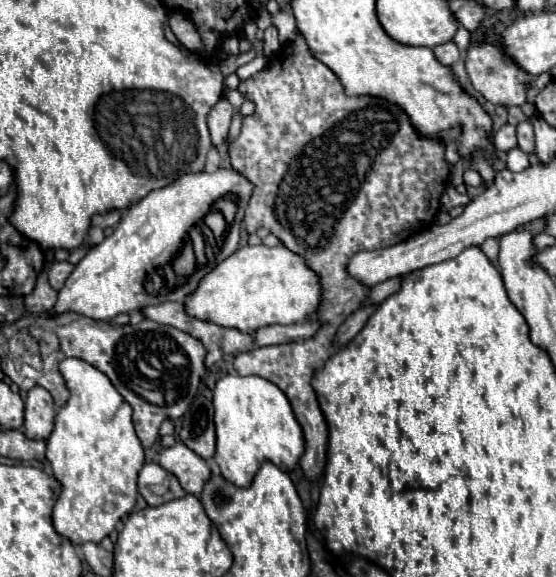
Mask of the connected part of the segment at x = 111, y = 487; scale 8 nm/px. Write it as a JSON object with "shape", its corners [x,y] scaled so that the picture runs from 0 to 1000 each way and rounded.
{"shape":[[[146,622],[110,626],[106,643],[128,674],[128,688],[99,723],[99,744],[85,761],[81,785],[99,830],[110,837],[110,858],[95,879],[95,913],[131,945],[146,945],[156,938],[189,934],[207,917],[214,899],[239,886],[246,868],[246,816],[261,802],[261,785],[239,744],[236,702],[210,681],[189,646]]]}

